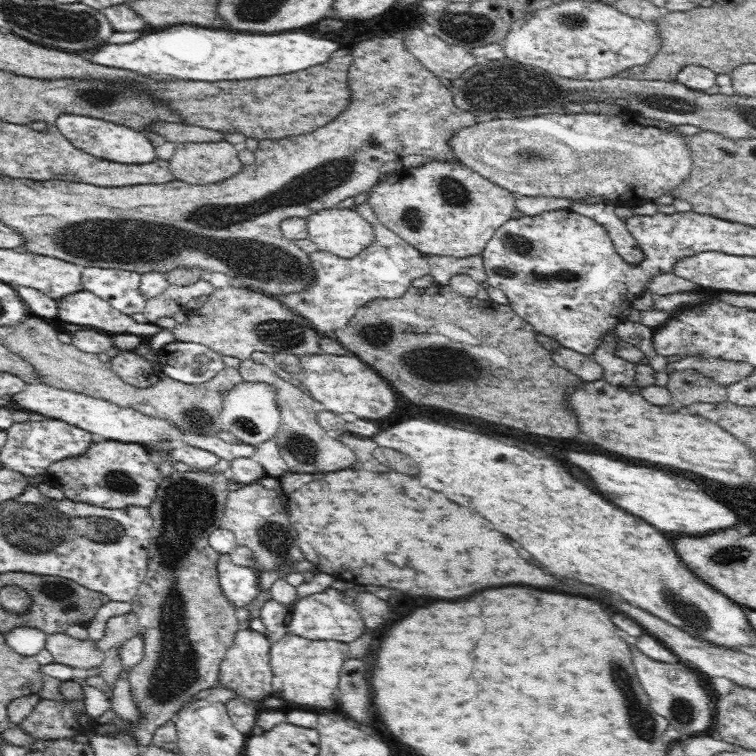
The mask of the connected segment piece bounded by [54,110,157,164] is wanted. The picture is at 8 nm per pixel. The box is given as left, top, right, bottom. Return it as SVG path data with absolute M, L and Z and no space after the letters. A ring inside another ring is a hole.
M65 110L58 117L54 126L72 143L72 146L99 159L122 164L146 164L157 159L154 145L150 143L145 132L136 131L125 125L113 124L106 120L75 115L69 110Z

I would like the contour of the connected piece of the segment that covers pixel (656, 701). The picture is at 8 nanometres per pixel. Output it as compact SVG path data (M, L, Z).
M632 644L632 654L634 654L634 664L638 678L650 696L650 708L656 714L662 714L668 720L672 728L684 728L688 731L688 736L698 737L698 732L706 732L714 718L712 718L712 697L708 696L708 691L704 688L704 682L698 678L698 674L690 669L684 662L663 663L642 654L634 644Z

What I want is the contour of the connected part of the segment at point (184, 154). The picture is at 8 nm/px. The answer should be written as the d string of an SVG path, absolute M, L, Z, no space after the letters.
M228 141L185 142L176 144L176 152L169 160L170 172L174 178L190 184L214 184L237 175L244 167L238 159L239 147Z

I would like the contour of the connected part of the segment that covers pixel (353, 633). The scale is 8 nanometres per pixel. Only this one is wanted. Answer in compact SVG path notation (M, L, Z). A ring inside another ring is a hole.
M330 587L324 592L302 596L293 604L291 617L286 625L287 634L298 635L304 639L333 640L347 644L356 640L364 634L364 620L357 610L354 597L350 594Z

